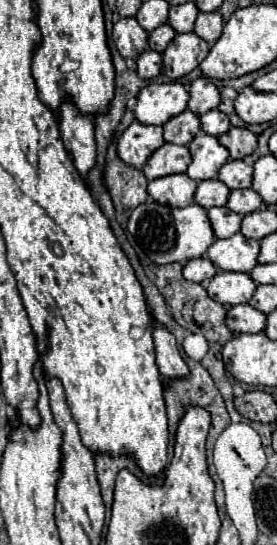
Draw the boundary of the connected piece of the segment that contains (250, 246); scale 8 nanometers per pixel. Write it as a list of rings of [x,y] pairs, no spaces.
[[[234,234],[232,238],[226,240],[216,240],[208,248],[208,258],[210,262],[226,272],[250,272],[258,262],[258,242],[244,238],[242,234]]]

